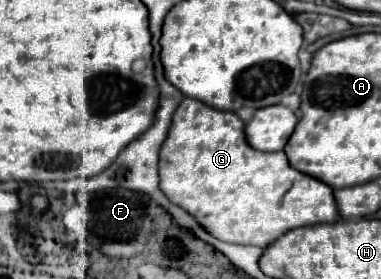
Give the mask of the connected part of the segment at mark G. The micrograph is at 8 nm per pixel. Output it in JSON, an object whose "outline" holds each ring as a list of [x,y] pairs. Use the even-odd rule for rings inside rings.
{"outline":[[[189,97],[175,111],[169,135],[161,147],[159,179],[163,193],[173,203],[187,209],[211,235],[227,243],[267,247],[291,229],[341,221],[329,185],[291,167],[283,151],[267,153],[253,149],[245,139],[245,123],[233,111],[219,111]]]}

